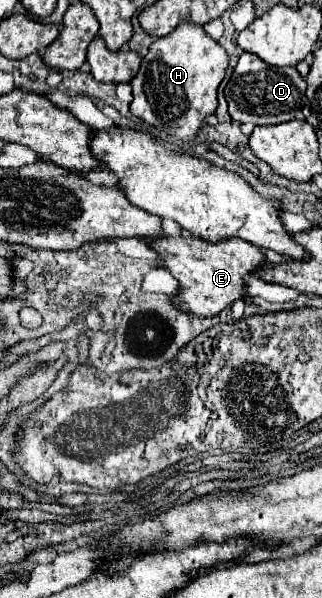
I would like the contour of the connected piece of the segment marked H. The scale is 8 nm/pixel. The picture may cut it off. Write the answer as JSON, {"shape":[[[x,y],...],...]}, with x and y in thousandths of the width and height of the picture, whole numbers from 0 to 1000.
{"shape":[[[568,38],[525,59],[475,69],[438,102],[432,122],[407,132],[407,189],[450,206],[562,232],[599,236],[643,192],[674,182],[674,145],[705,119],[705,89],[630,45]]]}

